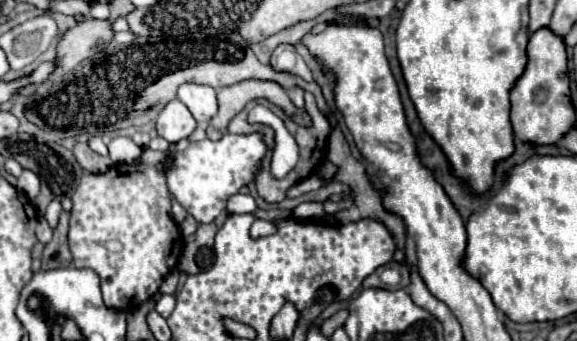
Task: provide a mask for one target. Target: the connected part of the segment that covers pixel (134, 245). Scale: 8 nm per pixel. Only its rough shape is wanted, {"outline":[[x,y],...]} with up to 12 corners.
{"outline":[[147,147],[85,173],[71,197],[73,265],[107,307],[135,309],[177,267],[183,237]]}

